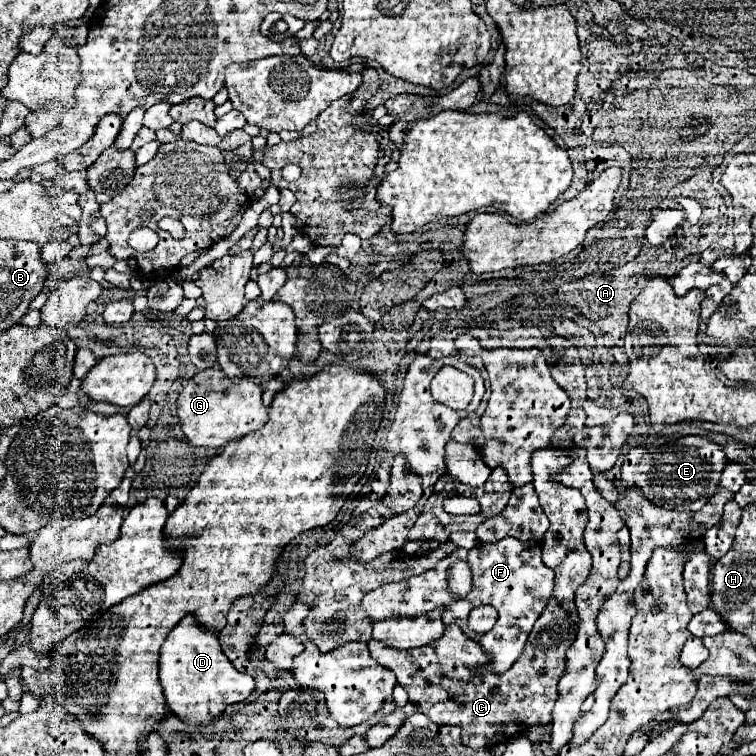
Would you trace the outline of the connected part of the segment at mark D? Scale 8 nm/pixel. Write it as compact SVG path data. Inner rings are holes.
M186 615L168 633L160 649L160 683L170 711L188 723L208 723L218 717L226 705L240 703L254 691L254 677L234 669L216 633L200 625L194 615Z

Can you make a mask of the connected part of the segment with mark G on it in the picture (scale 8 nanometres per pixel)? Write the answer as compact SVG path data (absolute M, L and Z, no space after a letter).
M218 365L204 369L190 377L178 395L178 421L192 445L224 447L236 437L262 429L268 421L268 411L262 403L262 387L250 379L240 379L234 383L220 371Z

